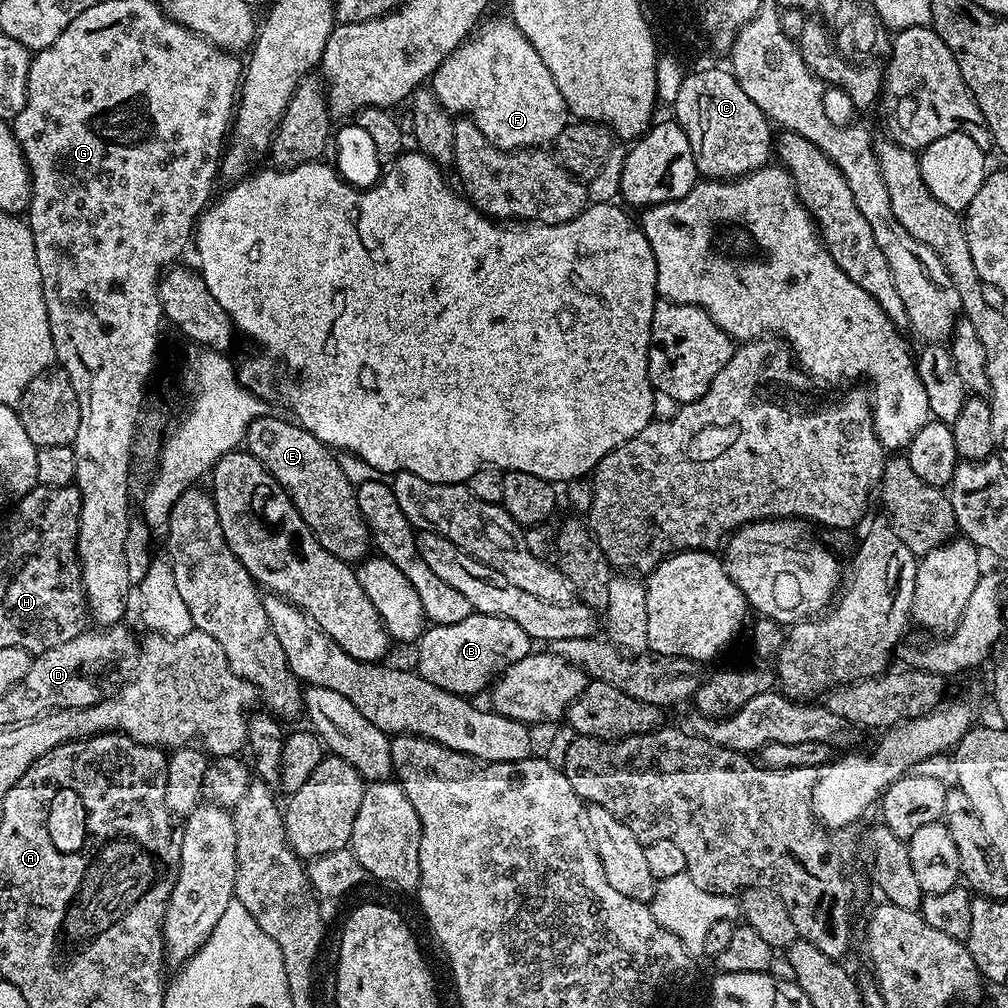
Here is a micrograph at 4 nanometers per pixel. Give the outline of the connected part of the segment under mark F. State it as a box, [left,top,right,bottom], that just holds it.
[430,18,570,150]

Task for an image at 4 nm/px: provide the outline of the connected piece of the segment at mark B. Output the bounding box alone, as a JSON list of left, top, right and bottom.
[415,614,534,698]

